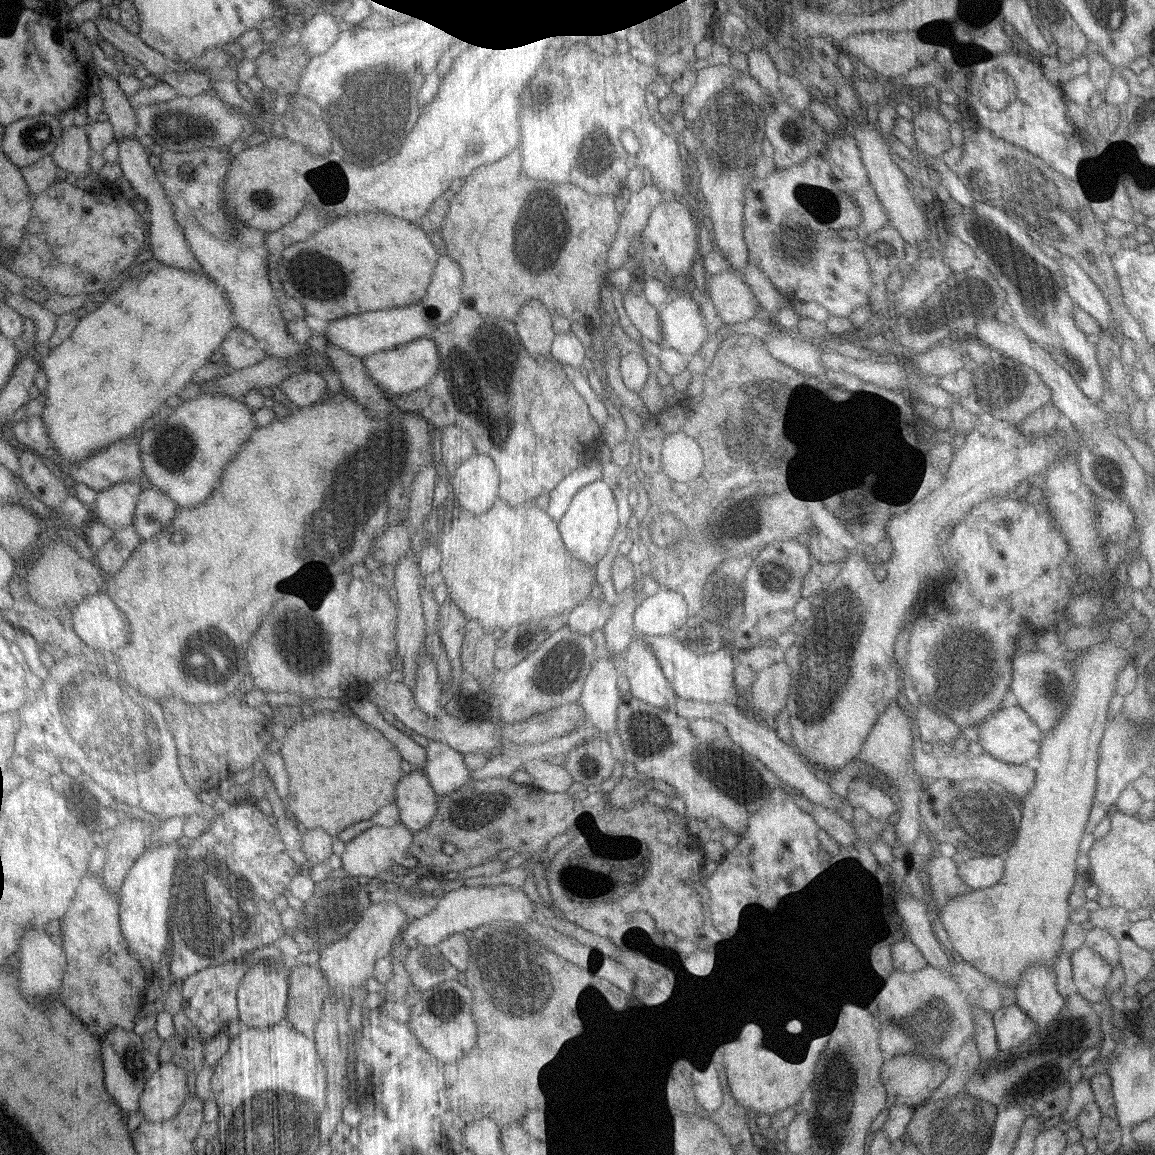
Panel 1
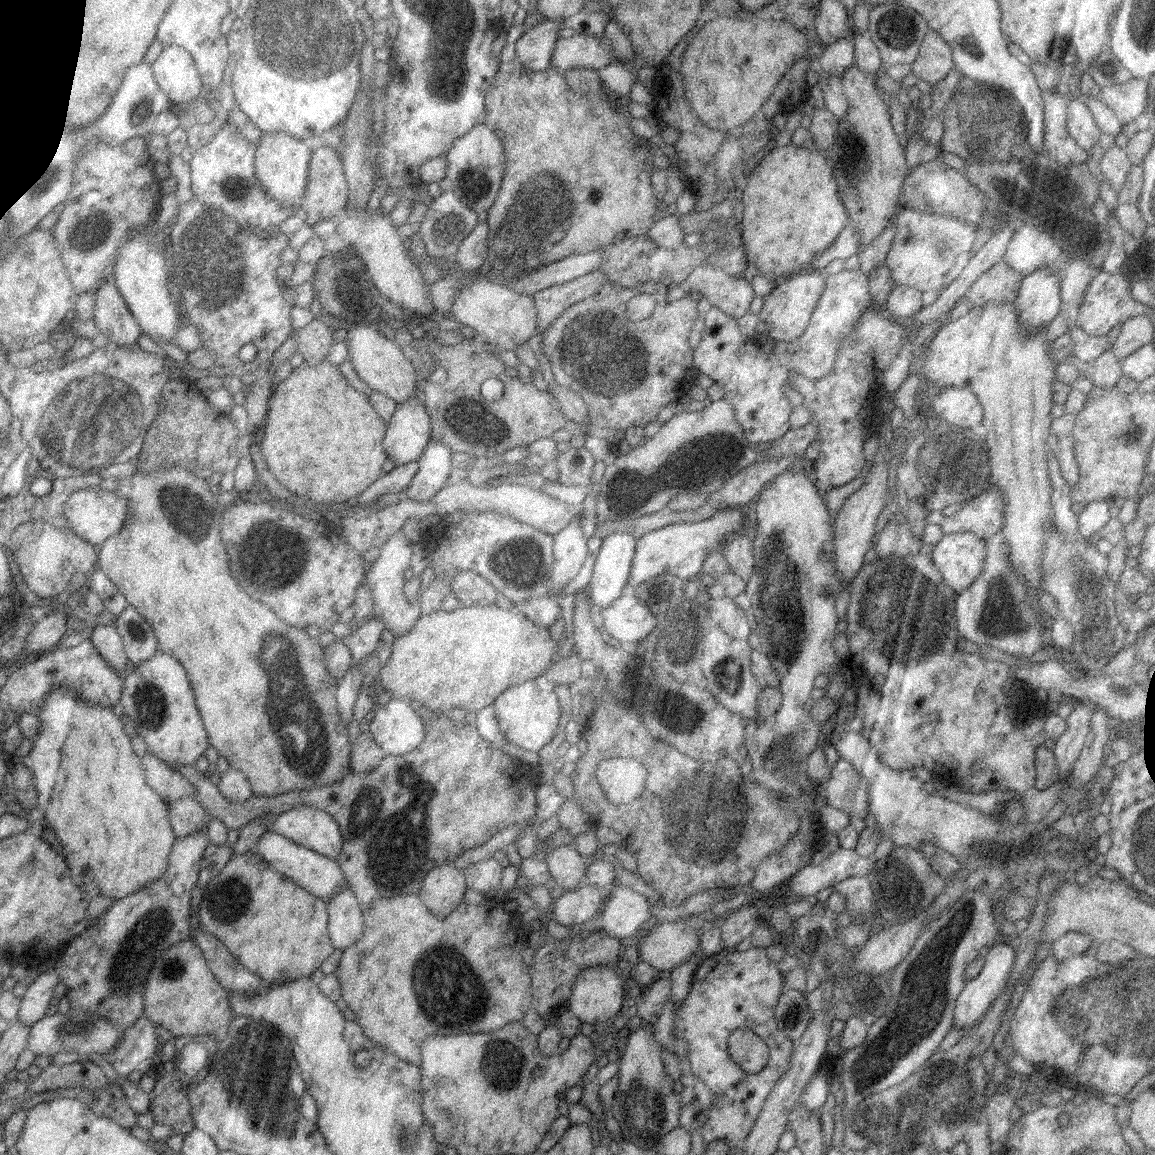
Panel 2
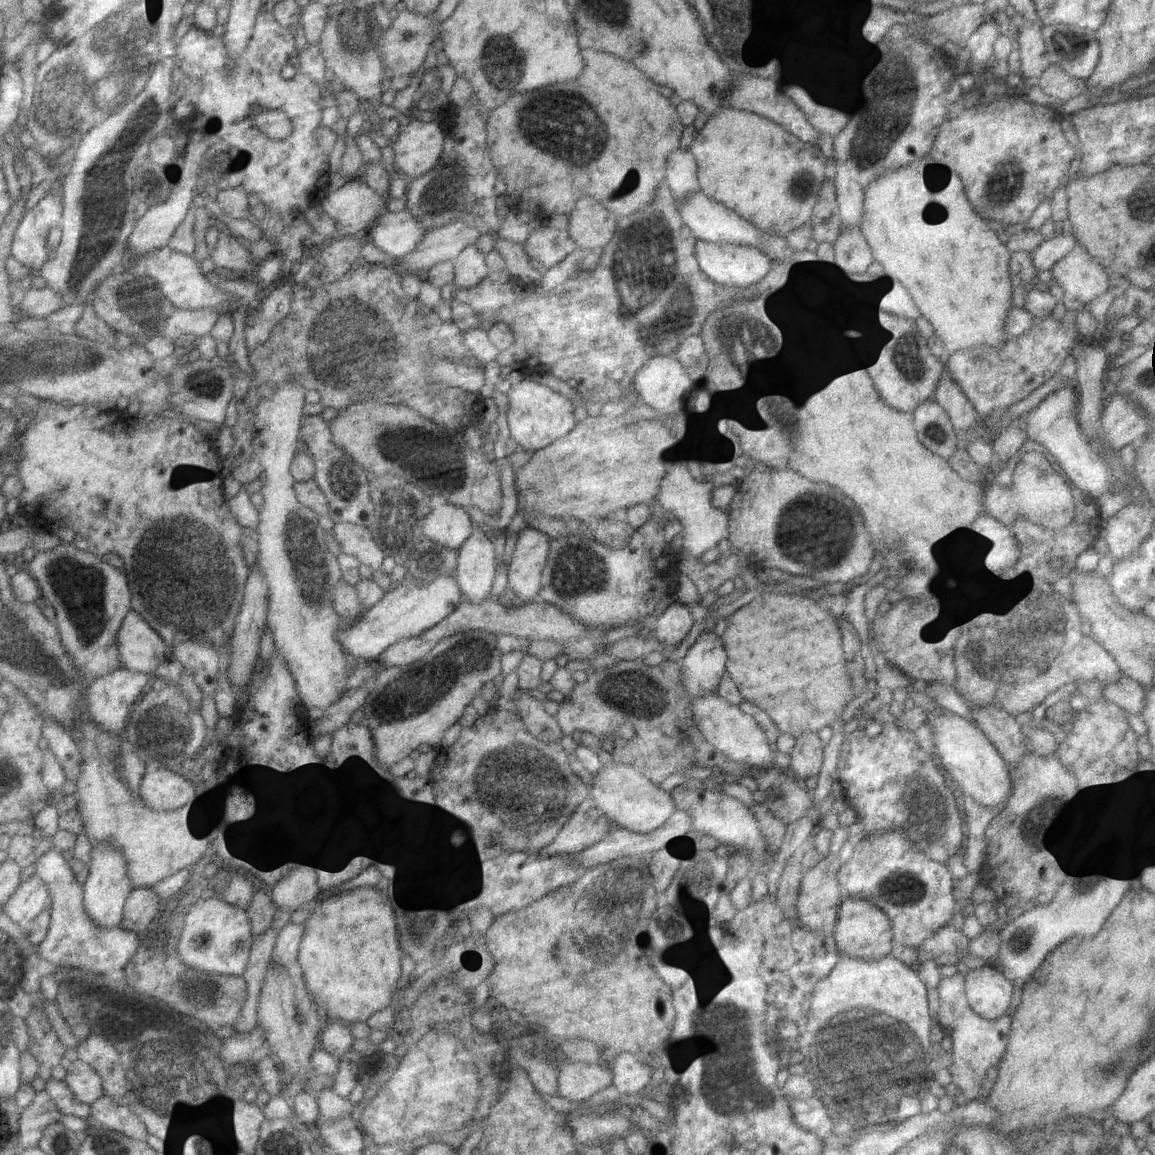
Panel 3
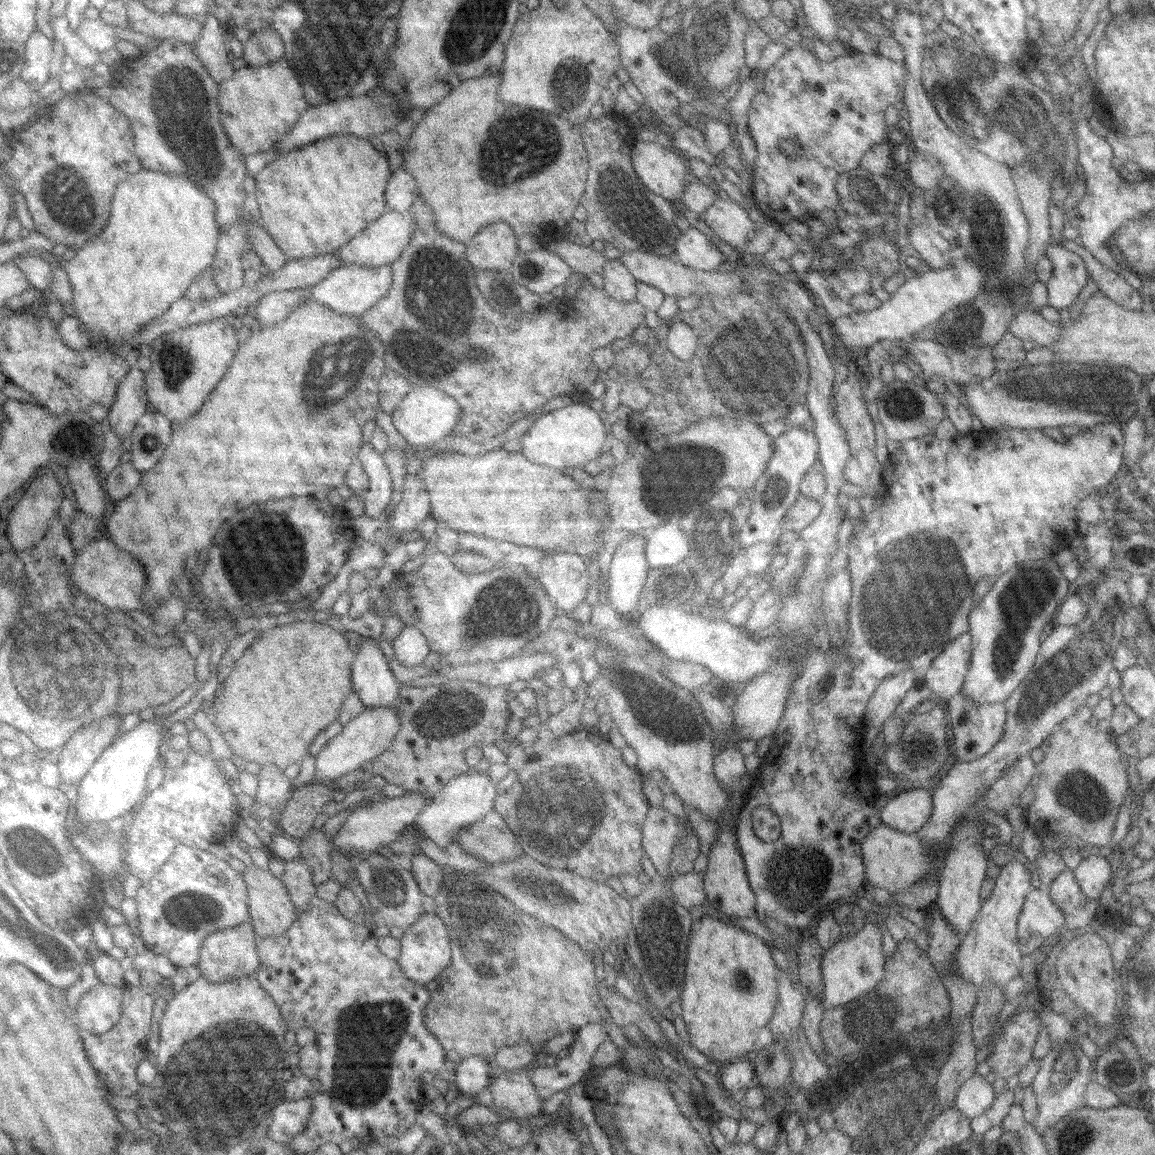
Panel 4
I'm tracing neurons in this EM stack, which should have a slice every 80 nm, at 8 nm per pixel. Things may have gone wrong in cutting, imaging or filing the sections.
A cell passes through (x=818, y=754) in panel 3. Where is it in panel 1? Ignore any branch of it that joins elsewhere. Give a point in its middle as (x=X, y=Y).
(x=317, y=844)

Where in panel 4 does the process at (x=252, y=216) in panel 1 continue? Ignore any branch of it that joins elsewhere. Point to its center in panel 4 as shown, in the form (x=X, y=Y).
(x=258, y=105)

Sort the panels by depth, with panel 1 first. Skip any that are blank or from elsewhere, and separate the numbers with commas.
1, 2, 3, 4

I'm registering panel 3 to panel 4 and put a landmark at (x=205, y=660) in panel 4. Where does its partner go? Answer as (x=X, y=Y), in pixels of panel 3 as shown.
(x=871, y=628)

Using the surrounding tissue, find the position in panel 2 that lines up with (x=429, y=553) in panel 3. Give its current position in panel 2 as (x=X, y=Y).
(x=656, y=597)

